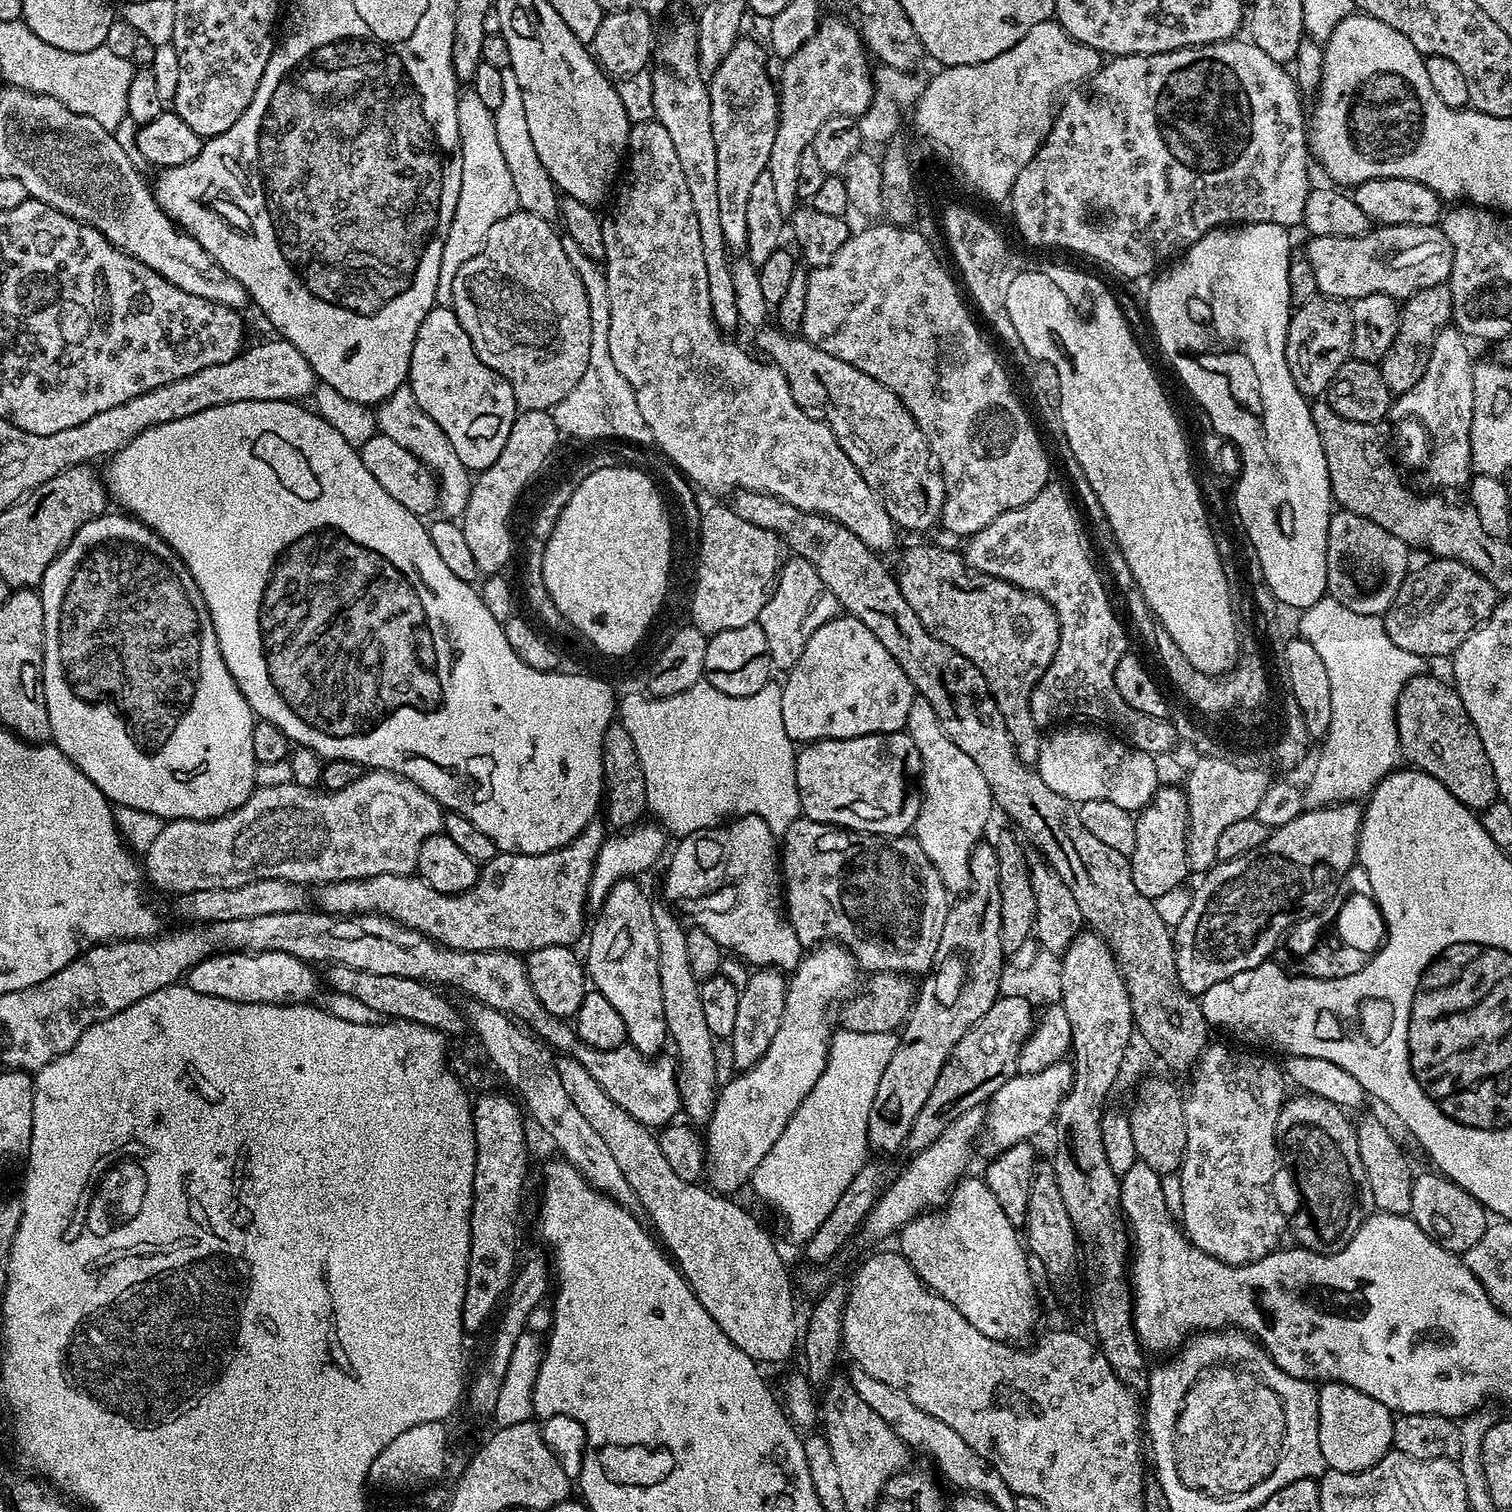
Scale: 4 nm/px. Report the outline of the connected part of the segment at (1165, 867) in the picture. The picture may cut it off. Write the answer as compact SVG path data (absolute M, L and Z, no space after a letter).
M1160 786L1151 802L1140 809L1134 830L1134 854L1131 856L1134 887L1138 894L1153 901L1185 883L1190 876L1186 842L1188 841L1188 797L1180 786Z

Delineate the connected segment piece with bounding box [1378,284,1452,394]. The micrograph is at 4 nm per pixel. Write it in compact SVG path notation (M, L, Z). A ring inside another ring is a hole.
M1439 284L1433 288L1423 288L1403 301L1400 308L1400 321L1398 322L1398 334L1386 350L1386 354L1380 359L1379 369L1382 374L1382 382L1394 394L1410 390L1415 386L1418 378L1426 374L1426 362L1430 358L1430 350L1434 338L1452 320L1452 295L1447 284Z

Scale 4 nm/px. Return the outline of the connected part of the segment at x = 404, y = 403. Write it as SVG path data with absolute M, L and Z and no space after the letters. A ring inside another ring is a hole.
M405 386L394 390L375 409L376 426L379 435L391 438L402 446L402 450L410 450L414 458L418 458L421 464L425 464L432 475L435 476L438 485L438 508L445 517L460 518L463 517L466 510L466 502L470 498L470 490L474 479L473 473L454 454L454 446L450 446L450 438L442 434L438 422L418 406L418 398L414 398L412 389ZM444 511L444 512L443 512Z

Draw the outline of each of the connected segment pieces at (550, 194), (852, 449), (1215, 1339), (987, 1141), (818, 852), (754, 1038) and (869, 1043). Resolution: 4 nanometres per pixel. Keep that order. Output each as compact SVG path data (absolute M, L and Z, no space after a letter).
M512 68L501 69L501 74L504 93L502 93L501 105L493 113L498 146L501 147L502 156L506 161L506 166L509 167L515 193L518 194L520 208L548 223L553 223L559 217L558 190L542 164L542 160L538 157L538 152L534 149L534 142L531 141L518 80Z
M765 324L753 336L757 348L762 352L760 354L770 359L778 370L782 370L786 382L790 382L790 394L794 394L796 405L830 426L838 446L842 446L846 458L854 462L858 474L862 474L866 486L870 486L872 493L880 499L880 505L886 514L890 514L897 529L904 531L905 528L908 532L923 534L935 529L944 505L944 476L918 422L914 422L910 410L906 410L894 390L870 378L870 374L862 374L862 370L850 366L850 362L842 362L842 358L834 358L834 354L818 350L818 346L805 340L803 335L788 335L776 326Z
M1233 1327L1223 1330L1201 1330L1189 1335L1183 1345L1186 1350L1186 1358L1192 1362L1198 1362L1200 1368L1196 1368L1196 1374L1188 1382L1180 1406L1174 1416L1172 1424L1172 1462L1176 1478L1184 1480L1184 1486L1190 1486L1190 1490L1202 1490L1204 1498L1210 1498L1214 1502L1236 1502L1236 1498L1252 1492L1260 1484L1264 1484L1270 1478L1270 1464L1268 1458L1264 1458L1264 1432L1266 1432L1266 1416L1270 1416L1270 1398L1276 1402L1274 1412L1282 1414L1282 1422L1286 1422L1286 1436L1284 1436L1284 1450L1292 1446L1292 1442L1300 1448L1304 1440L1304 1460L1308 1468L1308 1454L1310 1454L1310 1474L1306 1474L1306 1480L1323 1475L1326 1470L1322 1450L1318 1446L1318 1430L1320 1419L1318 1418L1318 1398L1320 1397L1317 1385L1311 1380L1299 1380L1286 1370L1282 1370L1270 1358L1270 1354L1247 1332L1239 1331Z
M1061 1062L1054 1066L1046 1066L1046 1070L1038 1070L1038 1074L1017 1074L1012 1076L995 1094L986 1108L984 1129L978 1137L978 1148L985 1152L985 1157L997 1156L999 1152L1006 1151L1023 1140L1031 1141L1044 1127L1051 1125L1056 1119L1056 1111L1062 1098L1072 1088L1073 1065Z
M807 818L796 819L789 829L782 835L782 888L786 893L786 915L792 924L794 934L798 934L798 942L801 949L811 950L825 942L843 944L852 953L853 960L865 973L899 972L902 974L902 966L908 966L908 959L912 956L912 938L920 934L940 932L944 925L944 914L950 907L950 894L944 888L942 878L938 878L938 872L926 858L926 850L916 840L915 835L902 836L873 836L862 832L850 832L846 828L833 828L822 822L814 822Z
M760 966L756 972L740 988L738 998L738 1014L734 1017L734 1030L730 1037L732 1043L732 1064L736 1070L747 1070L754 1067L770 1050L770 1042L774 1042L774 1034L778 1034L778 1026L782 1022L782 1014L786 1006L788 980L783 971L772 966Z
M833 1031L832 1038L828 1041L828 1061L822 1074L814 1082L814 1088L806 1094L790 1122L786 1122L786 1130L782 1130L778 1142L770 1146L770 1154L766 1154L766 1158L762 1158L762 1162L754 1170L750 1188L784 1215L789 1234L799 1242L807 1242L814 1230L818 1230L818 1226L826 1222L826 1214L834 1210L838 1198L842 1198L842 1190L846 1190L846 1186L854 1182L858 1170L869 1159L870 1106L874 1103L882 1070L886 1070L886 1062L890 1062L890 1054L894 1054L897 1039L896 1032L858 1034Z

